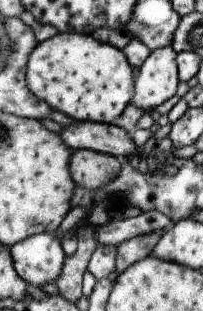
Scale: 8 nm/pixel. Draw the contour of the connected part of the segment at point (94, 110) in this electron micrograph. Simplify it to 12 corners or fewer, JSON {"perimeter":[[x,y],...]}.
{"perimeter":[[77,32],[36,42],[27,89],[75,122],[133,95],[122,50]]}

